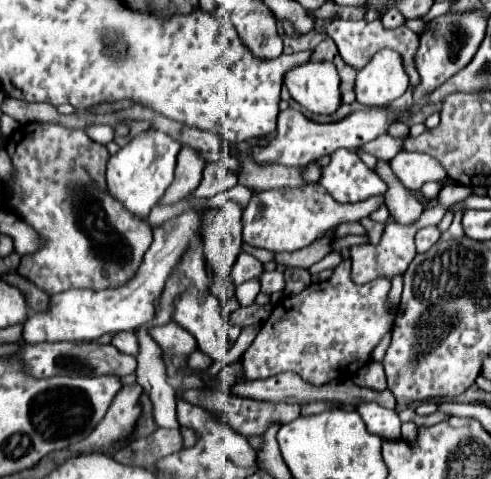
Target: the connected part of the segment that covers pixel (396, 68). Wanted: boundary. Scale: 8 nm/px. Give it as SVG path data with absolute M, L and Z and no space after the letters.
M383 48L365 68L357 72L355 94L357 102L365 106L387 106L409 88L409 76L403 68L399 52Z

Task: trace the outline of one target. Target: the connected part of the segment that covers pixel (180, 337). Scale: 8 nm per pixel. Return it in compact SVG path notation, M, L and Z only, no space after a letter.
M173 320L167 322L165 326L151 328L151 336L155 338L155 342L163 348L163 354L167 356L185 358L197 350L197 340Z

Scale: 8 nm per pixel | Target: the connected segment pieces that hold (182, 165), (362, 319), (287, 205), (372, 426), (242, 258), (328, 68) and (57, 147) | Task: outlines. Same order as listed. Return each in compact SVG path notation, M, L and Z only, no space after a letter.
M183 146L177 156L177 168L175 168L175 180L163 194L163 204L175 204L189 196L201 182L205 160L189 146Z
M341 262L329 280L315 282L309 288L305 288L297 296L283 298L271 312L269 320L261 326L261 332L253 340L253 344L247 348L247 352L241 358L243 366L243 378L245 380L259 380L277 376L281 372L297 372L305 382L321 386L331 380L353 376L363 364L371 360L371 352L377 346L377 342L383 338L383 334L393 330L395 316L387 310L387 294L391 288L389 280L373 280L371 284L351 284L351 262Z
M319 184L263 190L255 194L243 210L243 242L269 252L295 252L309 246L343 222L355 222L369 216L375 208L379 208L379 204L383 204L383 196L373 196L371 200L359 204L335 204L335 200L331 200L331 196L327 196Z
M361 404L357 406L367 430L381 438L401 438L401 422L395 410L387 410L379 404Z
M241 252L235 262L235 268L233 268L233 282L239 286L251 278L261 280L261 274L263 274L263 264L255 256Z
M305 62L285 76L285 86L295 102L313 114L335 114L341 106L339 74L333 64Z
M33 122L25 126L25 132L21 136L13 136L7 140L7 152L15 166L15 178L5 188L7 202L13 208L13 214L23 218L45 238L45 246L37 254L21 258L21 266L17 272L49 296L69 288L119 288L133 280L147 248L151 246L153 230L147 226L145 220L137 220L127 210L123 210L123 206L107 192L107 148L93 142L85 130L65 128L51 122Z

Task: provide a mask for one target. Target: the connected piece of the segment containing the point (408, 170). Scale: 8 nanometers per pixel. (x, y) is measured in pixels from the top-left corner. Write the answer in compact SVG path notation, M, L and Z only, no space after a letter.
M399 152L391 160L391 168L411 192L419 190L425 182L441 182L443 178L447 178L443 166L433 156L421 152Z

